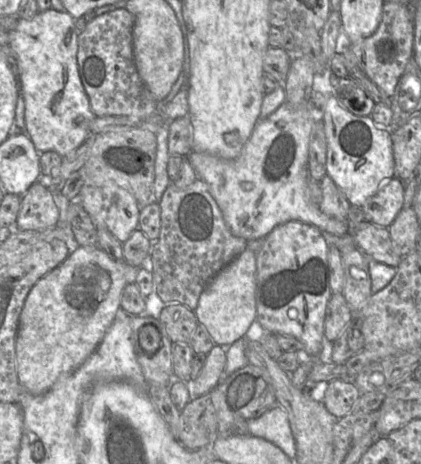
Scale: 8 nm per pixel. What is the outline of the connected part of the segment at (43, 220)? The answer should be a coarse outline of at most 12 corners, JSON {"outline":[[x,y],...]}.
{"outline":[[43,181],[21,196],[16,226],[51,229],[59,210]]}

